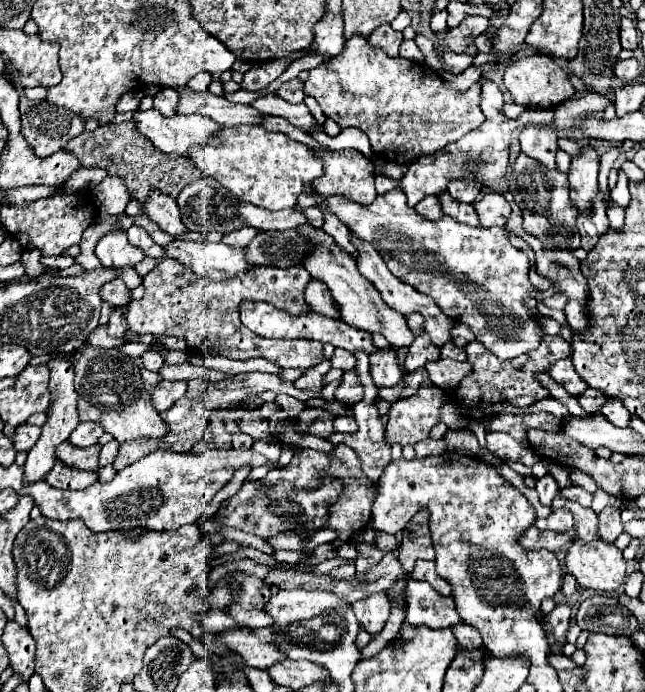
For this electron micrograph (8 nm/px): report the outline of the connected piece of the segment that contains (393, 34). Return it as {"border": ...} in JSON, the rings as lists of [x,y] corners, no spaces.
{"border":[[[384,23],[384,25],[378,25],[372,33],[370,33],[370,43],[378,49],[384,49],[390,57],[398,57],[398,47],[400,43],[404,41],[402,33],[394,31],[390,27],[390,23]]]}

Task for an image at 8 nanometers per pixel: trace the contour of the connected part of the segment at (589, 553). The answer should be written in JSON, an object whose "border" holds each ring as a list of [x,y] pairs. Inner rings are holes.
{"border":[[[590,541],[586,545],[574,543],[566,555],[566,571],[576,577],[578,585],[584,589],[594,589],[594,591],[616,591],[624,583],[626,575],[626,561],[622,559],[622,551],[604,541]]]}

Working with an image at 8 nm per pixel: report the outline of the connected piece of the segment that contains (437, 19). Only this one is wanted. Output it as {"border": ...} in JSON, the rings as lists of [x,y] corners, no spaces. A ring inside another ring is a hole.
{"border":[[[446,9],[437,12],[437,16],[432,16],[430,23],[432,30],[436,33],[440,33],[447,29],[447,17],[448,12]]]}

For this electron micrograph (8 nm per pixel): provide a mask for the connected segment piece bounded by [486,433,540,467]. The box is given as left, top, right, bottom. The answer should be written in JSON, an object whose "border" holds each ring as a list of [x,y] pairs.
{"border":[[[488,433],[486,435],[486,443],[488,443],[488,449],[496,457],[502,457],[502,459],[512,461],[512,463],[522,463],[522,465],[532,467],[534,463],[540,461],[534,455],[532,449],[528,449],[528,447],[520,445],[518,441],[510,439],[510,435],[506,435],[506,433]]]}

